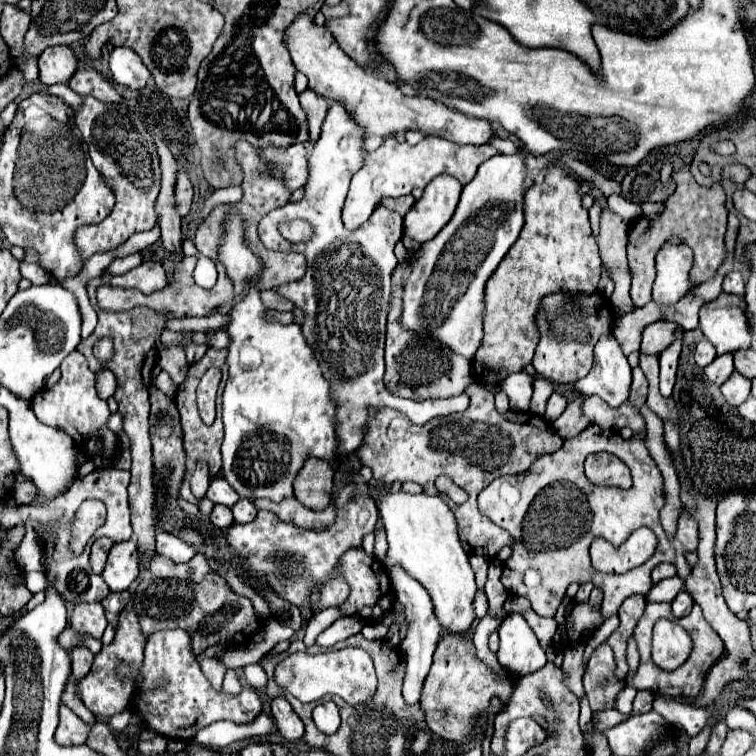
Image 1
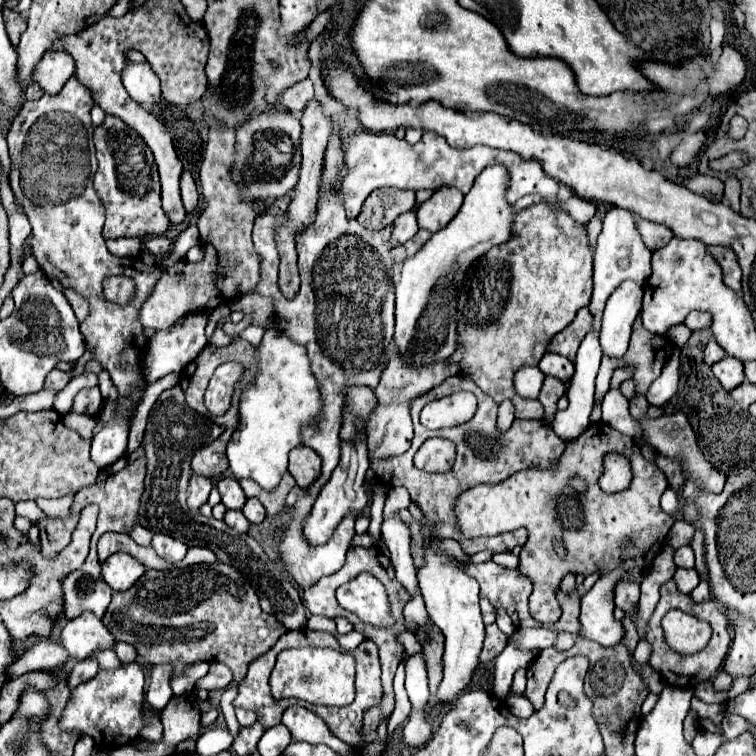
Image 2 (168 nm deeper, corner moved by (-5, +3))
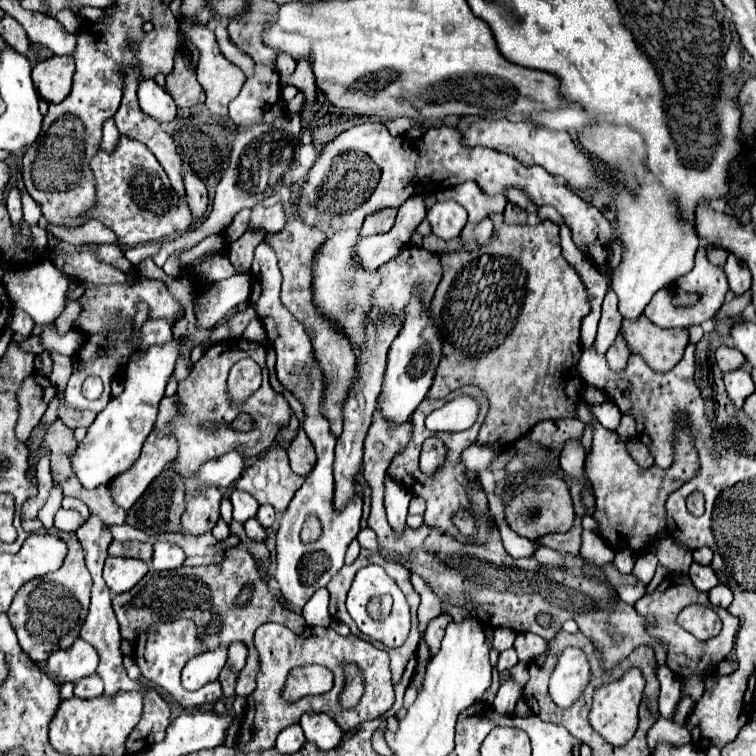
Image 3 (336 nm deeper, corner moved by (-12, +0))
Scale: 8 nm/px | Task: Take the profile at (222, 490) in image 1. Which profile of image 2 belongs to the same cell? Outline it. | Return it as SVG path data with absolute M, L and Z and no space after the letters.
M221 478L217 482L217 490L221 494L221 502L227 506L227 508L243 508L245 506L245 494L243 494L243 488L239 486L239 482L235 478Z

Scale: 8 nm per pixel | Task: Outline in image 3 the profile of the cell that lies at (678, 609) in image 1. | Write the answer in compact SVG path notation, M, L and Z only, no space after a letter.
M718 585L718 587L714 587L710 593L710 603L712 605L716 605L716 607L728 607L730 603L732 603L732 599L734 599L734 595L732 595L732 591L726 587L726 585Z

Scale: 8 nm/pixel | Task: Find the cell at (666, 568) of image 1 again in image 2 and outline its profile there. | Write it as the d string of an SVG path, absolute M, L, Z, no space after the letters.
M683 546L675 552L675 566L677 568L693 568L693 562L695 562L695 558L693 558L693 550L689 546Z

